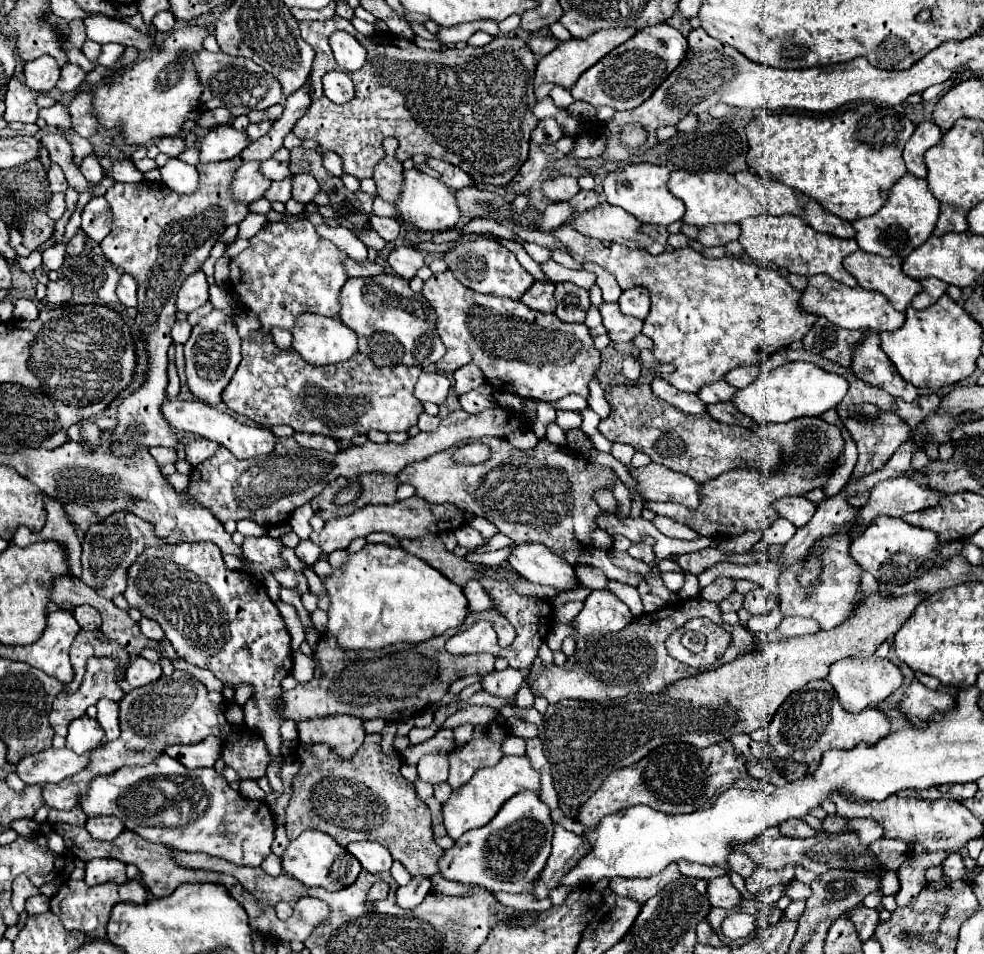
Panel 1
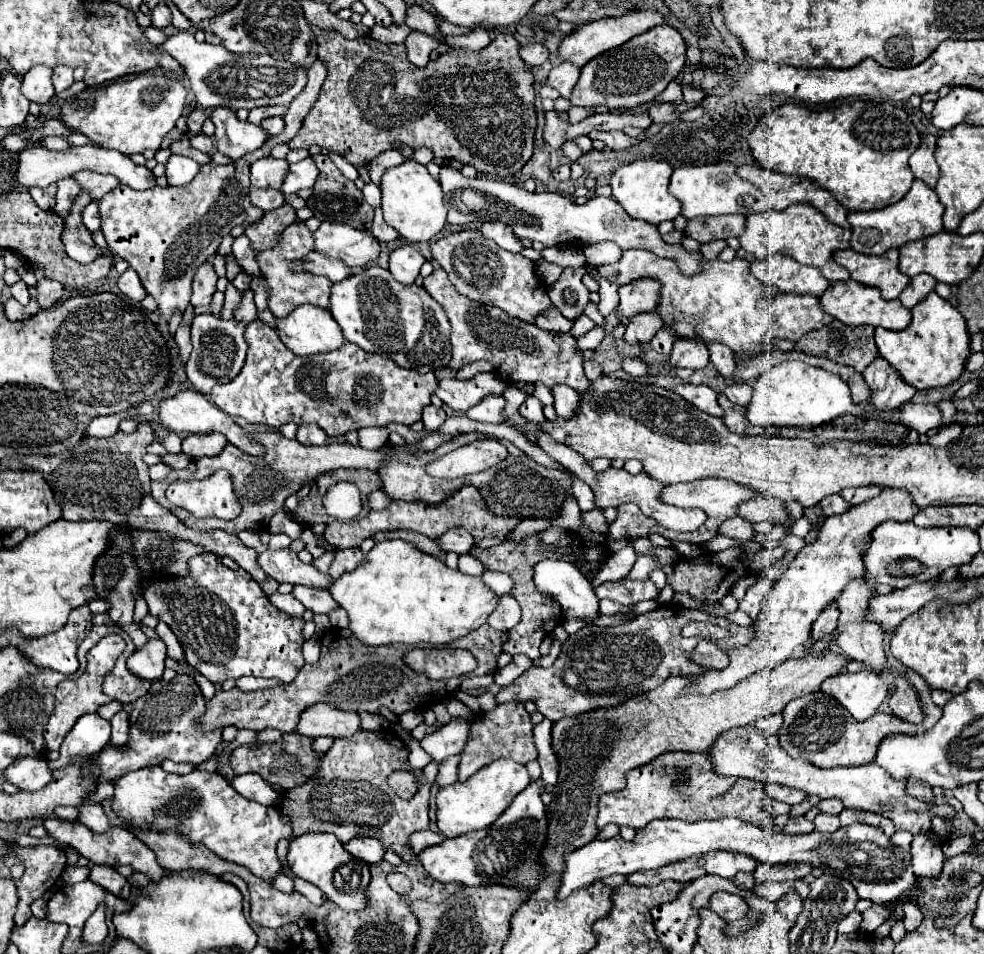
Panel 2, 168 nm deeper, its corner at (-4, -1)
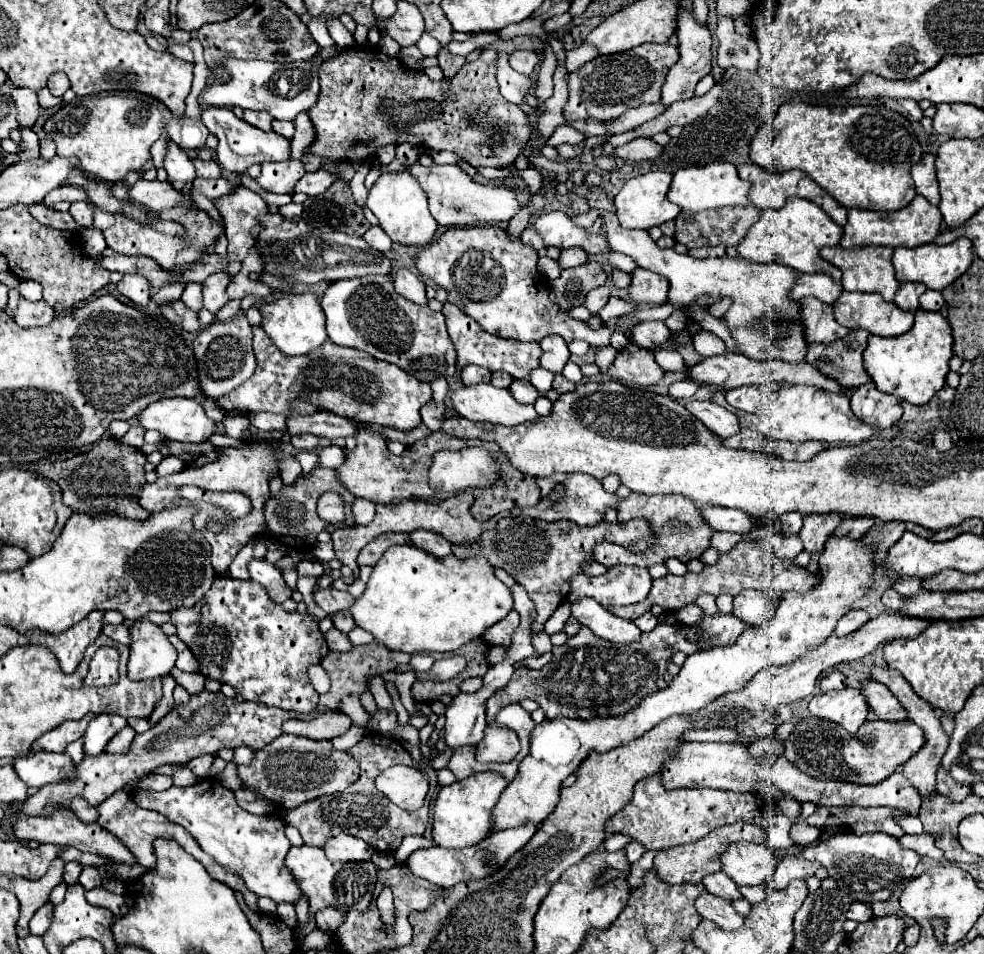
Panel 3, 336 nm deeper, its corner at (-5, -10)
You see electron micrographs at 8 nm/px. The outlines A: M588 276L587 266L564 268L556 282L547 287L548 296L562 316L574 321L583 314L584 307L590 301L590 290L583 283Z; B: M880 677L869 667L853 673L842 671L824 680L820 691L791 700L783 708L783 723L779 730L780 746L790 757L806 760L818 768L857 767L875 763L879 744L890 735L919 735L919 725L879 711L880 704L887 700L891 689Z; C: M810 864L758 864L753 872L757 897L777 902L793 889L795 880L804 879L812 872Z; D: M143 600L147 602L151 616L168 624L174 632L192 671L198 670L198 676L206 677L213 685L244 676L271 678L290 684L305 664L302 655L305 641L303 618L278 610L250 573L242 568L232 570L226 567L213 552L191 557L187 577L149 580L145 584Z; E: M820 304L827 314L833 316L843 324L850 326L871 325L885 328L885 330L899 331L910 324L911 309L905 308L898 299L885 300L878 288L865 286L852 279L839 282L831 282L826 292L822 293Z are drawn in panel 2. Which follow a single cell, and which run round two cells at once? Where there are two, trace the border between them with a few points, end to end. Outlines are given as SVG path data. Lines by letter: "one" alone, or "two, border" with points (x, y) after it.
A: one
B: two, border (820, 691), (833, 697), (859, 721), (878, 711)
C: two, border (793, 882), (786, 880), (755, 884)
D: one
E: one

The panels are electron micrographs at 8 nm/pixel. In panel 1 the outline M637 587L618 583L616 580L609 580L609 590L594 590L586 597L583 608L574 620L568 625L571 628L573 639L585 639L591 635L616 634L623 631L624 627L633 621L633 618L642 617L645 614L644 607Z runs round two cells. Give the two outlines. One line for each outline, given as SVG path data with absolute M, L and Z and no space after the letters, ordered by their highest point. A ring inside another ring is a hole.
M609 580L609 590L629 607L633 618L642 617L642 614L645 614L641 596L638 594L638 590L636 589L637 587L624 585L618 583L616 580Z
M594 590L586 597L583 603L584 605L580 613L568 625L571 628L570 635L576 642L591 635L616 634L617 631L623 631L624 627L633 621L629 607L620 601L610 590Z

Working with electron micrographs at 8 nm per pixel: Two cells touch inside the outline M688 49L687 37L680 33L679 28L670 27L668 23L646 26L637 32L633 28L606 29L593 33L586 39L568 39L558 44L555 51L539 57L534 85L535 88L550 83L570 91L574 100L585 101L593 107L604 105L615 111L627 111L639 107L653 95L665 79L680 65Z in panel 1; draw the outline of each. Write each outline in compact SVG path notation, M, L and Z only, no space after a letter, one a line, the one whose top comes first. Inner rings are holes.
M668 23L646 26L626 43L613 49L601 62L584 71L570 89L570 94L574 100L585 101L593 107L607 105L619 112L635 109L649 99L680 65L687 49L687 37L680 33L678 27L670 27Z
M633 28L606 29L597 31L597 33L593 33L593 35L586 37L586 39L571 38L567 41L563 41L563 43L561 42L558 44L558 48L556 48L555 51L551 51L547 53L547 55L539 57L534 79L535 88L550 83L570 91L578 79L581 78L584 71L588 71L590 67L601 62L601 59L609 55L613 49L626 43L626 41L632 38L636 33L637 31Z

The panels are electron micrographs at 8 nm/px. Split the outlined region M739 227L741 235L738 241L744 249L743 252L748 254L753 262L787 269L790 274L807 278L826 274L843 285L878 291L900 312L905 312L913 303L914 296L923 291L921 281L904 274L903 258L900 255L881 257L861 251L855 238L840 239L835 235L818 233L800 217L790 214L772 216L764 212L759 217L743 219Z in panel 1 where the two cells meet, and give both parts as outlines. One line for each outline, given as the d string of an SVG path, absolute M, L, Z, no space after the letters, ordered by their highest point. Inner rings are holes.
M764 212L759 217L743 219L739 227L741 235L738 241L744 249L743 252L748 254L753 262L787 269L790 274L803 275L807 278L811 275L826 274L843 285L853 288L859 286L854 275L851 275L843 265L845 256L859 250L855 238L840 239L835 235L818 233L803 219L790 214L772 216Z
M858 250L848 256L845 256L843 262L844 268L857 279L859 286L868 291L878 291L883 297L892 303L897 311L905 312L913 303L914 296L923 291L921 281L911 279L904 274L902 269L903 258L900 255L892 255L890 257L881 257L867 253L866 251Z

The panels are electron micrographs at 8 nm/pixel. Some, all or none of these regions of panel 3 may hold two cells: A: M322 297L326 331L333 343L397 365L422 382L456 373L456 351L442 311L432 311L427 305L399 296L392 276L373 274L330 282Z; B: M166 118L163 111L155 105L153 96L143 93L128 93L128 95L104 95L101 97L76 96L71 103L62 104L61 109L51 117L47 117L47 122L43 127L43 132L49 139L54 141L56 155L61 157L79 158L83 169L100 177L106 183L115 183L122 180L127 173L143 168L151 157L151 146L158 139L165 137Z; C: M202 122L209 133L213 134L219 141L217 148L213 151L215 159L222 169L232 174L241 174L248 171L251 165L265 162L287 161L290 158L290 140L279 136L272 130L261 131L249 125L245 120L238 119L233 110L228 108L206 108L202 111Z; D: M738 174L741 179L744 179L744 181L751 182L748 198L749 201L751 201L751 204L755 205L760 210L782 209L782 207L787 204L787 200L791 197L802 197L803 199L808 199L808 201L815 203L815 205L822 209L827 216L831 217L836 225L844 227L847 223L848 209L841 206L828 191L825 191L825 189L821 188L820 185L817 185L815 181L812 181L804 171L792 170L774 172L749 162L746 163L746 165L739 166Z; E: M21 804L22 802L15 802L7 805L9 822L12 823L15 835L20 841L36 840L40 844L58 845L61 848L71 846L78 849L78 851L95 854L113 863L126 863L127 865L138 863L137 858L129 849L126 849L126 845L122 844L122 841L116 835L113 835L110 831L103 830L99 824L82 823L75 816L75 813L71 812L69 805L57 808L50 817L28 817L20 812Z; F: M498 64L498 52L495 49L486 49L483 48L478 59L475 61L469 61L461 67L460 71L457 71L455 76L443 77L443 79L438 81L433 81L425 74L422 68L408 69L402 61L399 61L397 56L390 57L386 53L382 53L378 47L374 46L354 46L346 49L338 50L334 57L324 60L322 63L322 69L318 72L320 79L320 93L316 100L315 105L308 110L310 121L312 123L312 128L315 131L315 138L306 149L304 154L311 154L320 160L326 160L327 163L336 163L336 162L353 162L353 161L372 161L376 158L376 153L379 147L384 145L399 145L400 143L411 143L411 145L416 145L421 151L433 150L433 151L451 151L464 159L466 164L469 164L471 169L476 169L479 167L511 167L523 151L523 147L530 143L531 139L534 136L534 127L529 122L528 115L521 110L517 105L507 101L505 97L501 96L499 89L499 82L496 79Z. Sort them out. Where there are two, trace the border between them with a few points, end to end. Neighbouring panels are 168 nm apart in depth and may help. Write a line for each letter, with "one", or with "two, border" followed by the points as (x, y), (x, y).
A: one
B: one
C: one
D: one
E: one
F: one

